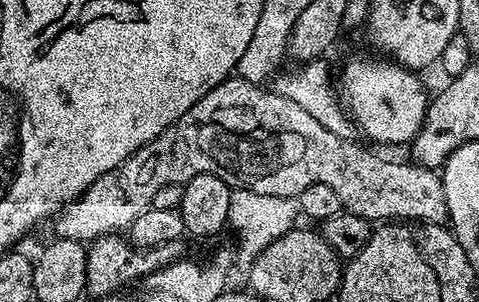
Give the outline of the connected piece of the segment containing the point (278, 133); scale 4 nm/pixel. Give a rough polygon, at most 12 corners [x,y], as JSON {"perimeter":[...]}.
{"perimeter":[[230,78],[66,204],[59,240],[128,229],[215,174],[373,222],[449,224],[440,171],[380,160]]}

